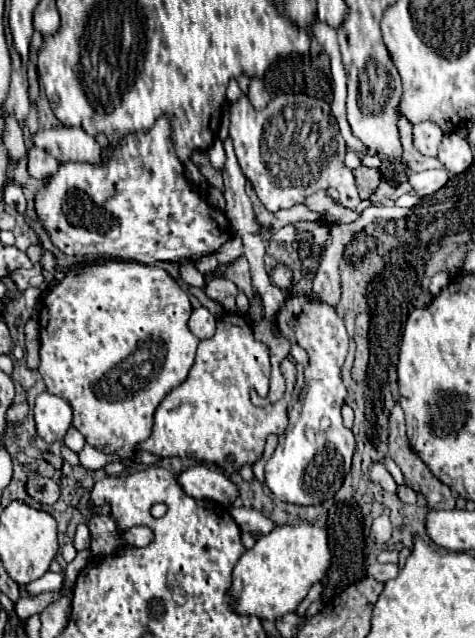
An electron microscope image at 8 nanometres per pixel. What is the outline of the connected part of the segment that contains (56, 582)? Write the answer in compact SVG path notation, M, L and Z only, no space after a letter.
M46 571L42 577L30 581L28 585L22 587L24 593L28 593L30 597L32 595L38 595L42 591L58 591L62 587L62 581L64 581L64 575L62 573L52 573L52 571Z

